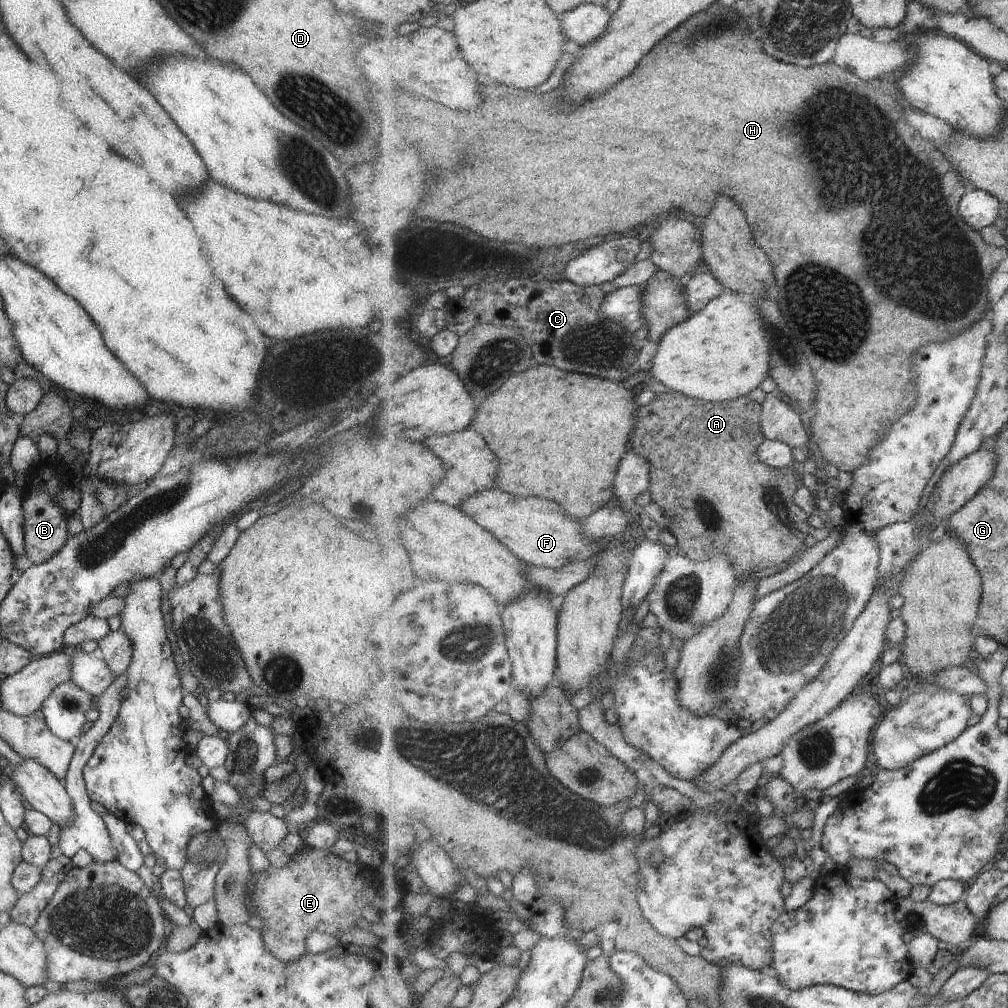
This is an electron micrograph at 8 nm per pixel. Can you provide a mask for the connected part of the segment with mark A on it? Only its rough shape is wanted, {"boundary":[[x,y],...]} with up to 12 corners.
{"boundary":[[680,392],[630,447],[694,561],[739,581],[816,535],[800,476],[758,457],[762,404]]}

